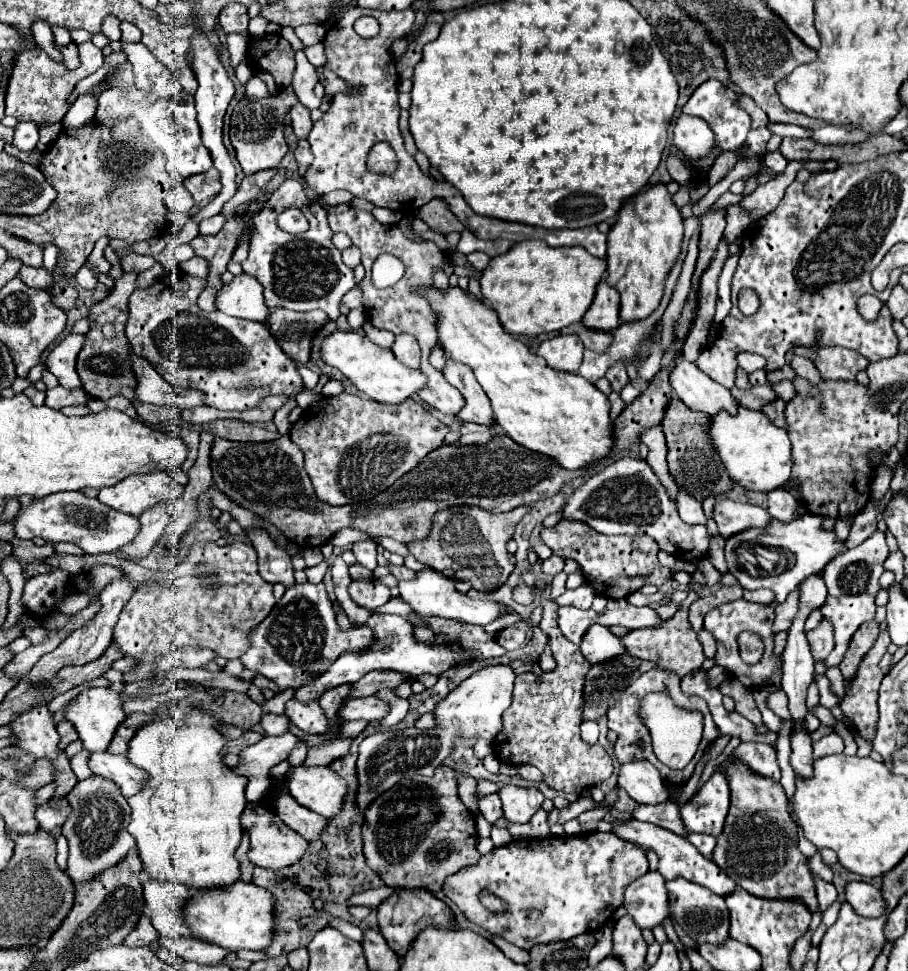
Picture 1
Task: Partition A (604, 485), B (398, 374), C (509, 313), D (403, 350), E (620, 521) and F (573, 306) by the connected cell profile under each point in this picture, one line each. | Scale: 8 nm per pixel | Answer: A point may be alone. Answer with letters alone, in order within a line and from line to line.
A E
B
C F
D

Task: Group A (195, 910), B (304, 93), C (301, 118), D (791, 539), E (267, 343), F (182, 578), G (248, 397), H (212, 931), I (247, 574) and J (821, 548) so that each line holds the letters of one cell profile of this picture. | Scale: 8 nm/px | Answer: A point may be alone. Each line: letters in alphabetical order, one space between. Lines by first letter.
A H
B
C
D J
E G
F I

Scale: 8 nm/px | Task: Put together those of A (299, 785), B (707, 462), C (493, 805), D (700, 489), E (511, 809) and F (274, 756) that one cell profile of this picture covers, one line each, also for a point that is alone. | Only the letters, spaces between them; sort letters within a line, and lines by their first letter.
A
B D
C
E
F

